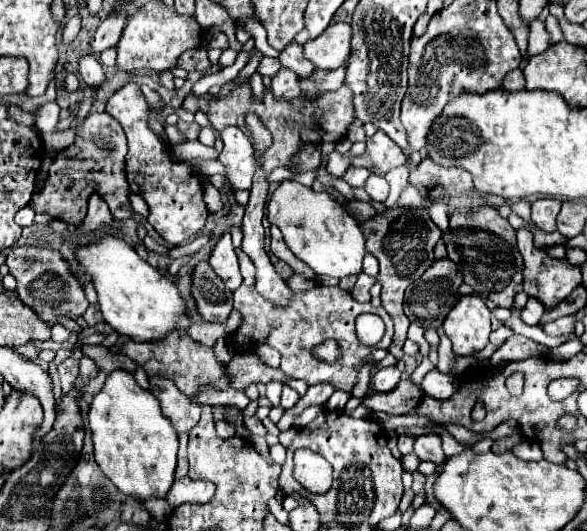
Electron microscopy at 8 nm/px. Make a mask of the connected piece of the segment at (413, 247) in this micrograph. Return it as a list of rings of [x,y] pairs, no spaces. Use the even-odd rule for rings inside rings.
[[[392,208],[384,214],[376,214],[374,218],[362,222],[362,232],[366,236],[366,250],[378,258],[380,272],[376,280],[382,284],[382,306],[390,314],[394,322],[394,342],[390,344],[388,352],[396,358],[402,358],[402,344],[408,332],[408,318],[404,316],[402,302],[406,288],[420,278],[432,264],[434,264],[434,246],[442,238],[440,228],[430,220],[426,208]]]

